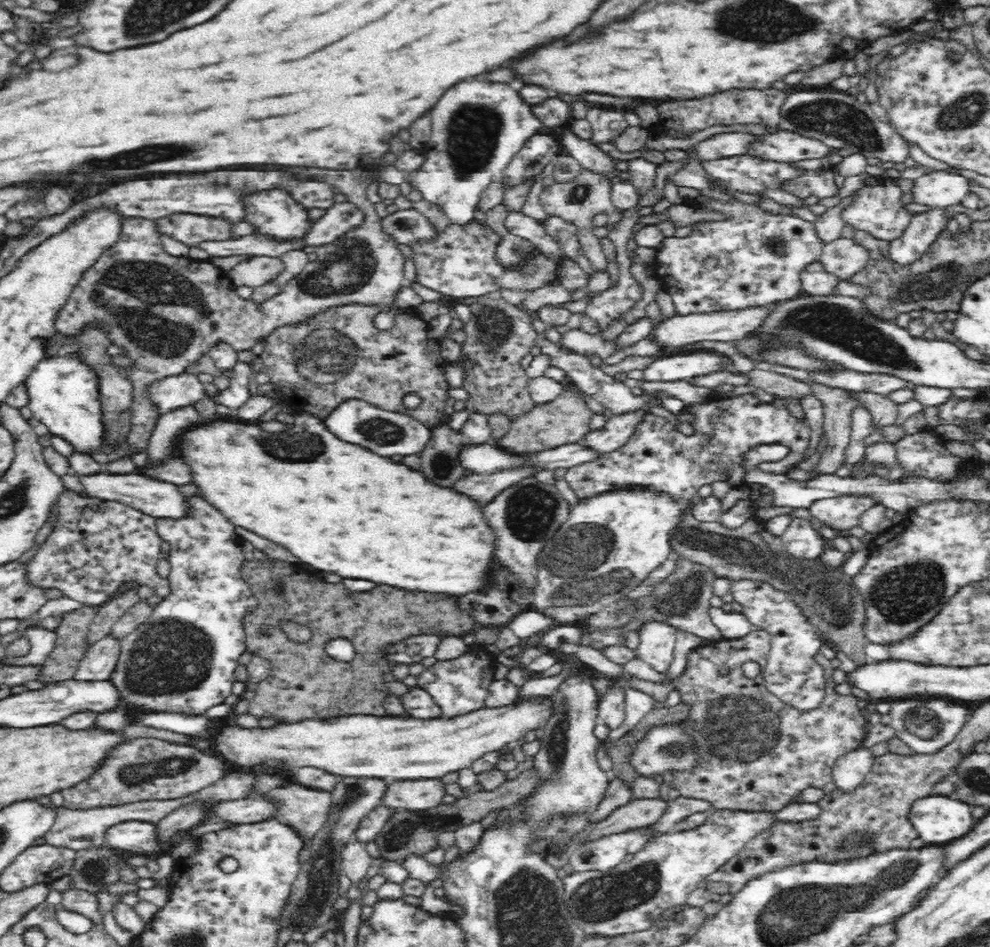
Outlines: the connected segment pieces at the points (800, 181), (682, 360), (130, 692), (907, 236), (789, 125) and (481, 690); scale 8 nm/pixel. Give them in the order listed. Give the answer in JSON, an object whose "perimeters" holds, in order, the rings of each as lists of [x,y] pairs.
{"perimeters":[[[[804,170],[804,174],[784,186],[784,190],[793,194],[793,198],[804,200],[814,194],[818,198],[834,198],[840,194],[836,186],[833,170]]],[[[688,352],[675,356],[660,356],[643,370],[643,380],[648,382],[676,382],[720,370],[734,371],[732,362],[714,352]]],[[[192,498],[192,504],[196,506],[198,512],[192,516],[188,516],[188,518],[182,518],[182,520],[156,519],[158,534],[162,537],[163,541],[170,544],[168,562],[171,567],[167,579],[170,581],[172,594],[168,594],[168,596],[164,597],[162,601],[154,606],[152,616],[150,616],[144,624],[140,624],[136,630],[128,633],[121,640],[120,658],[118,658],[116,670],[114,670],[112,678],[110,678],[110,680],[114,681],[114,685],[118,687],[118,691],[122,693],[126,704],[132,704],[134,707],[148,708],[148,710],[168,710],[168,712],[194,712],[194,714],[206,712],[208,708],[212,708],[212,706],[216,706],[216,704],[222,704],[222,702],[230,696],[232,684],[236,682],[234,672],[236,672],[236,667],[238,666],[238,658],[246,651],[243,618],[250,613],[256,612],[256,608],[258,608],[258,600],[250,591],[250,586],[245,583],[245,580],[241,577],[240,566],[242,566],[242,562],[244,562],[247,555],[240,552],[240,548],[236,546],[236,540],[234,540],[234,526],[228,522],[228,518],[226,518],[216,506],[212,506],[212,504],[206,502],[204,498]]],[[[940,208],[916,214],[906,232],[889,242],[891,259],[902,266],[914,264],[928,252],[929,246],[946,228],[948,221]]],[[[811,89],[798,91],[783,100],[779,110],[778,129],[820,140],[830,148],[847,148],[852,153],[864,153],[880,161],[902,163],[910,157],[912,147],[889,123],[876,117],[870,103],[862,103],[855,95],[833,89]]],[[[472,645],[470,650],[456,660],[437,660],[417,676],[417,685],[429,692],[438,706],[442,707],[443,717],[453,717],[478,710],[485,706],[489,686],[495,680],[495,658],[482,645]]]]}

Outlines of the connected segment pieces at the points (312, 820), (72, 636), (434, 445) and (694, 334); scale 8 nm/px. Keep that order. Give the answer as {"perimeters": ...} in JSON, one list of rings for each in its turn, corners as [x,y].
{"perimeters":[[[[290,784],[272,790],[272,799],[279,806],[275,818],[291,827],[298,837],[313,840],[324,826],[328,808],[332,804],[331,792]]],[[[82,606],[62,615],[62,622],[54,629],[56,640],[52,652],[46,656],[42,683],[61,683],[74,680],[78,664],[90,648],[90,624],[98,614],[99,606]]],[[[438,424],[431,428],[431,439],[428,444],[419,452],[422,458],[422,470],[428,478],[432,478],[440,486],[452,486],[456,480],[466,476],[466,468],[460,462],[460,454],[466,446],[474,445],[461,431],[451,428],[449,424]]],[[[768,307],[758,309],[747,309],[746,311],[735,312],[710,312],[696,313],[687,316],[677,316],[667,318],[652,334],[652,342],[662,351],[668,351],[673,348],[682,348],[690,346],[697,342],[732,342],[742,341],[750,331],[758,328],[762,320],[766,318]]]]}

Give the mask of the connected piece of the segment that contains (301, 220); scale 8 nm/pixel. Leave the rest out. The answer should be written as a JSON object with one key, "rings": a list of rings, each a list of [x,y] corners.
{"rings":[[[279,188],[246,196],[244,211],[246,211],[246,222],[254,226],[256,233],[272,235],[278,241],[301,237],[308,232],[312,224],[308,211],[304,210],[287,192]]]}

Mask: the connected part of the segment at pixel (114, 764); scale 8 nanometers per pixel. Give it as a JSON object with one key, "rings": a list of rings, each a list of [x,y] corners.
{"rings":[[[130,739],[114,748],[113,756],[106,761],[100,772],[90,780],[66,788],[64,808],[98,808],[98,806],[121,806],[141,801],[185,798],[213,786],[224,778],[224,768],[218,758],[200,752],[192,746],[172,744],[160,739]]]}

